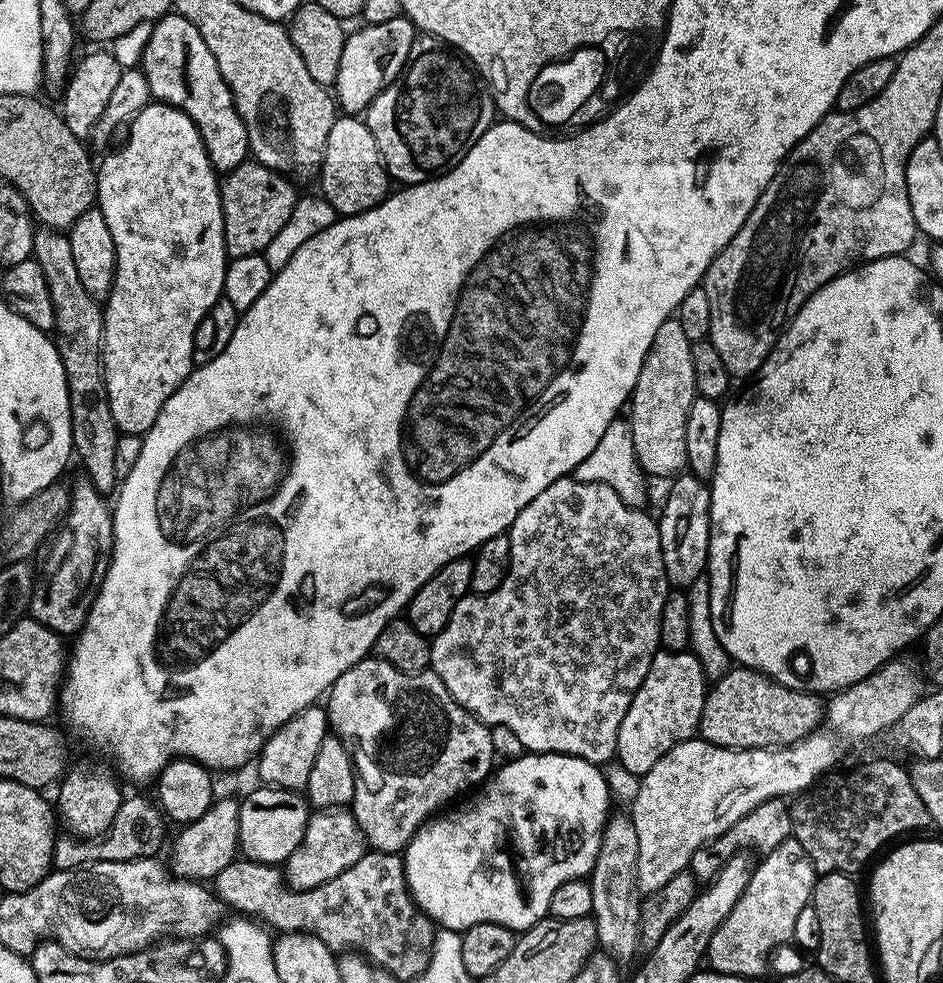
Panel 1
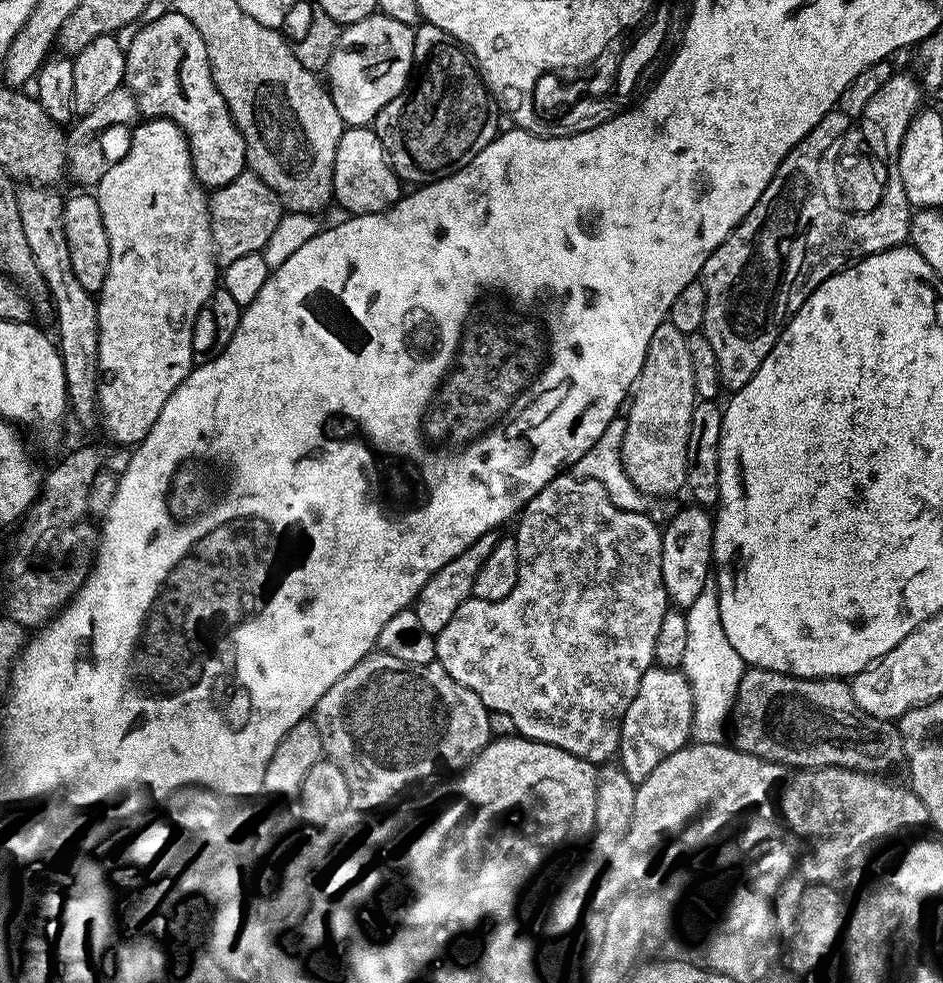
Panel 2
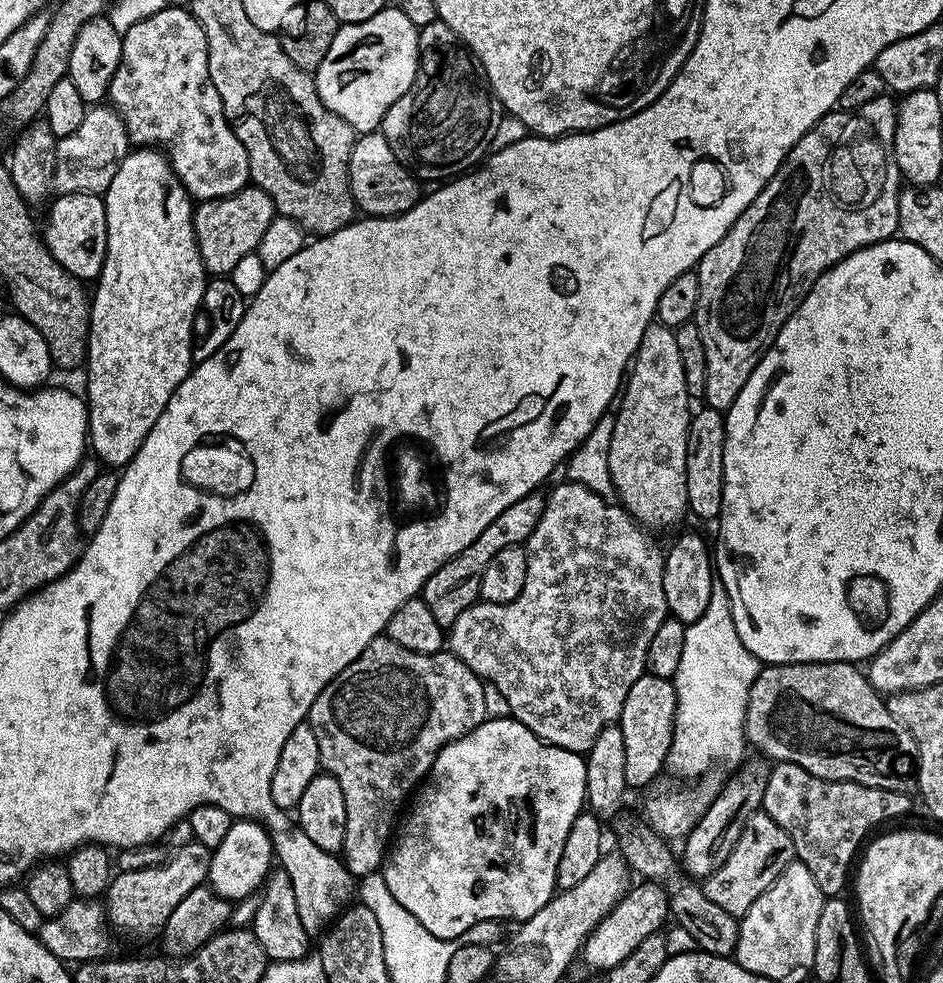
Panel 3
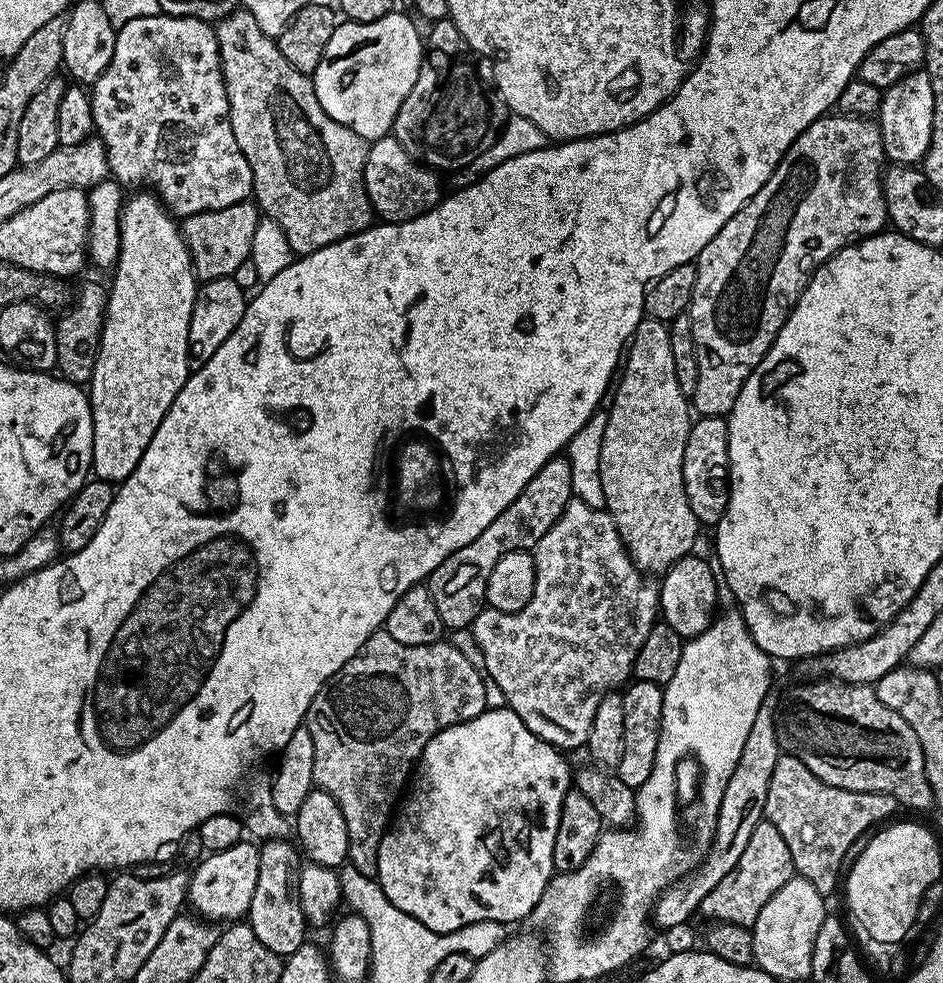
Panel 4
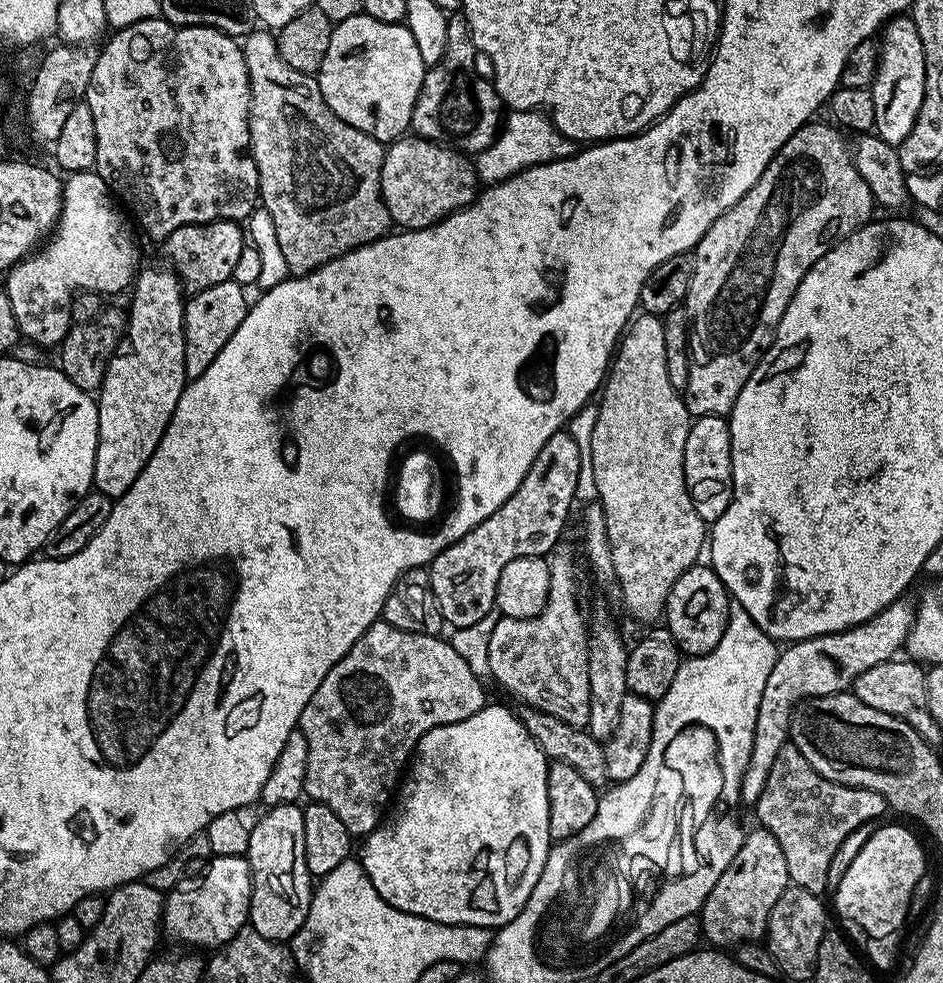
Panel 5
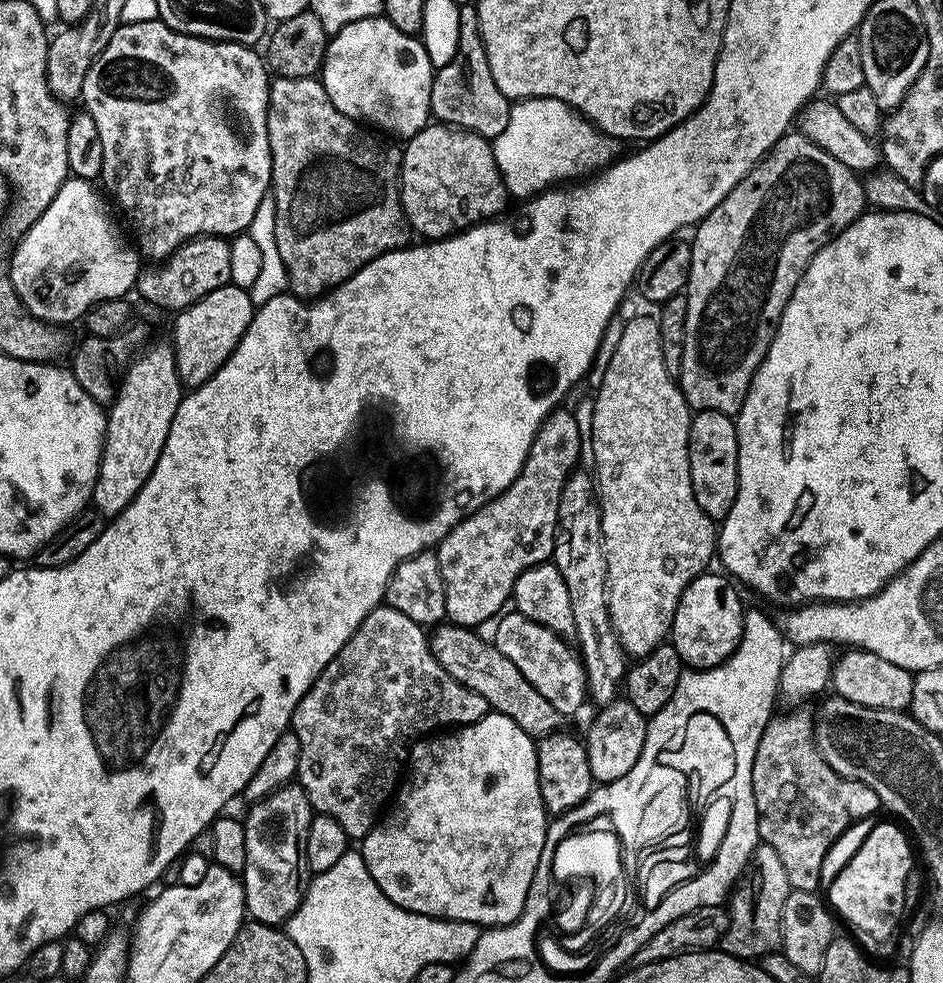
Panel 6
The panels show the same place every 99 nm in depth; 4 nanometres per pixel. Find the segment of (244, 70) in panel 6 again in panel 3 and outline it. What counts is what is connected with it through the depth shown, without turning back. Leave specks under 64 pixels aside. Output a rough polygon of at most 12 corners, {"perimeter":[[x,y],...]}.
{"perimeter":[[165,6],[130,26],[107,99],[193,201],[242,190],[248,155],[206,34]]}

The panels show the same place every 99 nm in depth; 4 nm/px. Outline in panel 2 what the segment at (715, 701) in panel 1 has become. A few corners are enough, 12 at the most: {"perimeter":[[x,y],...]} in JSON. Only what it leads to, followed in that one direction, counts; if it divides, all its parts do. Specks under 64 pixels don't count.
{"perimeter":[[749,667],[735,747],[792,770],[888,774],[891,720],[834,676]]}

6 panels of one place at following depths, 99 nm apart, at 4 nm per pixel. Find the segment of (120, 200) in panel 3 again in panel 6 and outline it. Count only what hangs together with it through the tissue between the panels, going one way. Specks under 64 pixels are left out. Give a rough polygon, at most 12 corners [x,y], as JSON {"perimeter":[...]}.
{"perimeter":[[149,343],[106,412],[90,501],[126,510],[182,395],[171,343]]}

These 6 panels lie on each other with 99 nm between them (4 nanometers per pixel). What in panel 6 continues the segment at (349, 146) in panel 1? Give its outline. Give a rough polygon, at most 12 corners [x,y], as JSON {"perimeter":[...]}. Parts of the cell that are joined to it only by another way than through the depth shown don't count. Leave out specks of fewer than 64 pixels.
{"perimeter":[[432,122],[405,144],[400,201],[443,240],[509,207],[492,145]]}

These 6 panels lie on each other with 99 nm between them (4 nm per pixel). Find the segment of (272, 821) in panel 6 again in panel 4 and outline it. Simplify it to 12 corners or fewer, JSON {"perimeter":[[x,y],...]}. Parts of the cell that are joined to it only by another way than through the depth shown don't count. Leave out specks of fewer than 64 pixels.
{"perimeter":[[287,839],[259,845],[246,922],[266,950],[306,942],[302,856]]}

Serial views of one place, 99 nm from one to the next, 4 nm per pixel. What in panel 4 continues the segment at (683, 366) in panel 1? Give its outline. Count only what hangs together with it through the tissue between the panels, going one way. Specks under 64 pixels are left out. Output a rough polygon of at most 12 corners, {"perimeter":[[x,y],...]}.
{"perimeter":[[669,325],[632,335],[607,409],[604,508],[645,574],[702,531]]}

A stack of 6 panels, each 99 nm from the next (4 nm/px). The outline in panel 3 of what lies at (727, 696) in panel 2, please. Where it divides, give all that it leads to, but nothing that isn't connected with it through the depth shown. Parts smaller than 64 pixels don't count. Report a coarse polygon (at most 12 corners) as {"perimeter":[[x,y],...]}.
{"perimeter":[[713,579],[686,627],[667,767],[745,755],[760,673]]}

